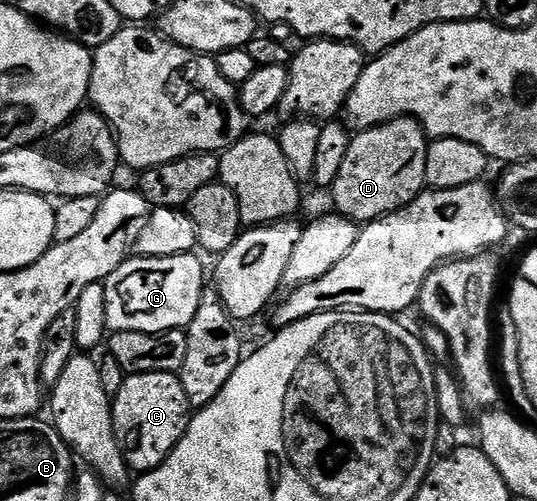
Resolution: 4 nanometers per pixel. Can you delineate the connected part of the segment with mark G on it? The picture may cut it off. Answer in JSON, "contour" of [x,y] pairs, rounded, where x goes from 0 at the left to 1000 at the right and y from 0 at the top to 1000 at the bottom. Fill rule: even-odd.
{"contour":[[[358,503],[309,515],[240,515],[192,561],[192,569],[197,587],[197,635],[209,663],[315,663],[326,655],[348,657],[350,645],[369,627],[372,599],[384,581],[380,527]]]}

